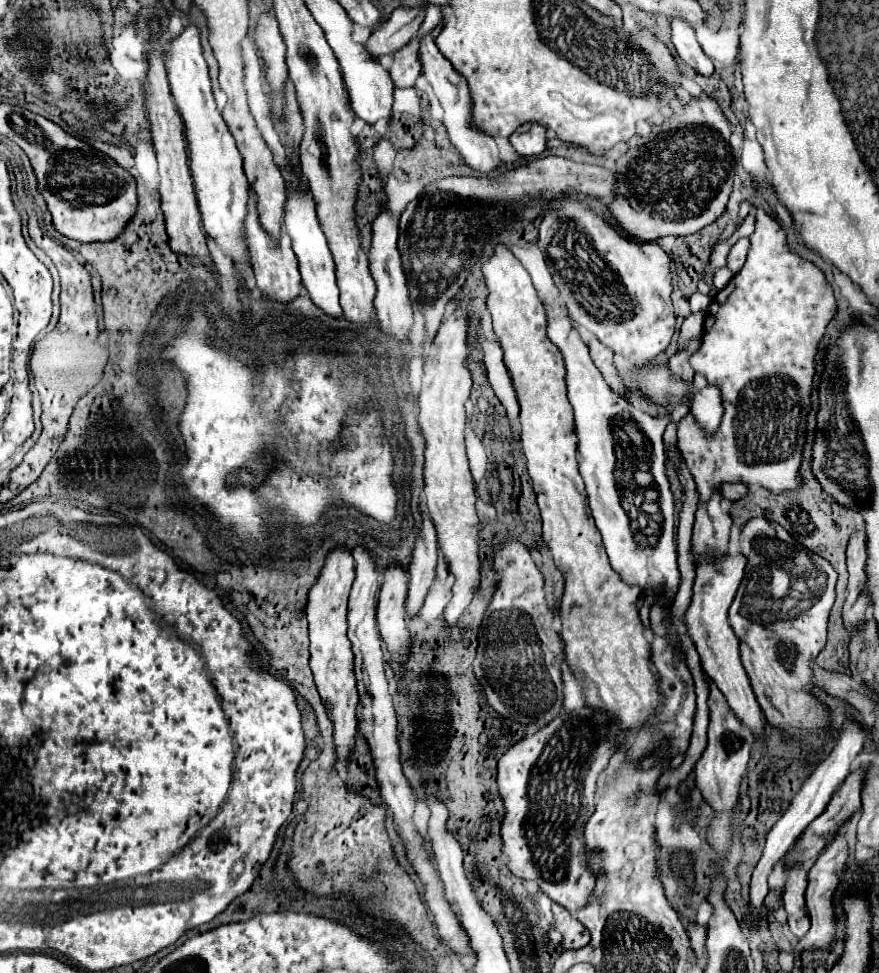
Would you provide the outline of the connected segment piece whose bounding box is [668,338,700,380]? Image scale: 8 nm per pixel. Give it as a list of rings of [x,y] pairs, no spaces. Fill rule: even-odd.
[[[700,338],[692,340],[686,352],[682,352],[682,354],[674,354],[674,356],[670,358],[670,362],[668,362],[670,370],[676,372],[676,374],[680,374],[684,380],[692,380],[692,378],[694,378],[694,370],[692,370],[692,366],[688,364],[688,358],[698,350],[698,346],[700,346]]]

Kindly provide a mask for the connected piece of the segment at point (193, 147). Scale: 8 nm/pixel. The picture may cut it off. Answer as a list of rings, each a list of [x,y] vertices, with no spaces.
[[[188,26],[174,42],[166,40],[166,50],[170,56],[170,62],[168,62],[170,90],[186,126],[190,170],[194,178],[194,192],[196,192],[200,214],[202,214],[204,230],[216,240],[220,250],[234,264],[242,260],[244,268],[250,270],[248,252],[244,252],[244,240],[242,240],[242,226],[244,226],[246,200],[248,200],[250,186],[242,170],[242,156],[236,148],[236,142],[222,114],[218,112],[214,104],[208,66],[204,62],[200,38],[198,38],[198,28]]]

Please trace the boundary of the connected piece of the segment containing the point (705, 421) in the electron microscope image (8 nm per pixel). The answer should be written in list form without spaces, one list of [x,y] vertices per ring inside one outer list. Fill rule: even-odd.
[[[706,386],[702,392],[692,394],[690,412],[696,416],[696,420],[700,420],[700,424],[708,432],[714,432],[724,412],[724,408],[720,406],[720,390],[716,386]]]

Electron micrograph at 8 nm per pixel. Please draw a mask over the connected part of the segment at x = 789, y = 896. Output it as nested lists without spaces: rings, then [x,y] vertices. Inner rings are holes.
[[[796,866],[796,868],[786,868],[786,888],[782,894],[784,900],[784,910],[788,914],[788,926],[790,932],[796,938],[802,938],[808,932],[808,910],[804,904],[804,892],[806,892],[806,868]]]

